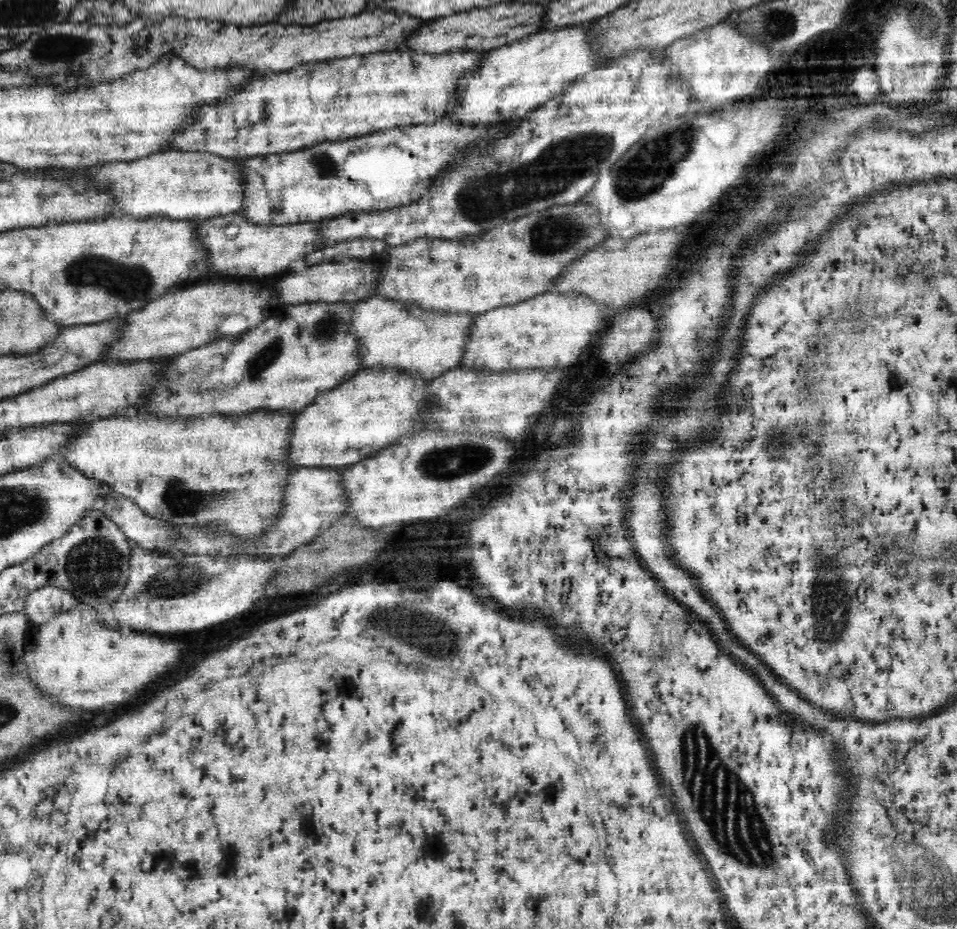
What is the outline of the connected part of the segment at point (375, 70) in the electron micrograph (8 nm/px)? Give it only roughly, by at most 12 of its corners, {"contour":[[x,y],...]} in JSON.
{"contour":[[487,52],[255,77],[174,150],[264,157],[446,117]]}

